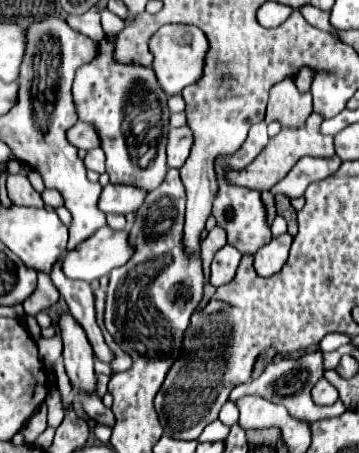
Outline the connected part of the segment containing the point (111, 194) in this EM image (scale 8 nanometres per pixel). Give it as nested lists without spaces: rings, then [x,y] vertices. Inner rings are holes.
[[[107,184],[101,192],[99,208],[105,214],[109,214],[109,212],[119,212],[119,214],[135,212],[143,204],[145,196],[147,196],[147,192],[143,188],[137,188],[137,186]]]

